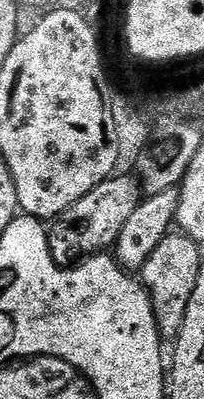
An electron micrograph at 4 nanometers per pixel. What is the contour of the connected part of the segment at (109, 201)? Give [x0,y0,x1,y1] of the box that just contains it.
[49,175,140,267]

